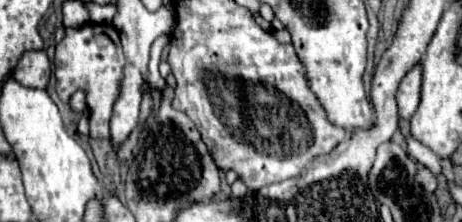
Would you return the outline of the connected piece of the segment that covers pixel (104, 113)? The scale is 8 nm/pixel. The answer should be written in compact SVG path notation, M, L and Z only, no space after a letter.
M83 25L77 29L65 29L63 41L55 49L55 79L57 95L61 101L69 101L77 89L87 91L87 105L91 117L91 137L109 137L109 117L113 101L117 99L119 79L125 65L119 33L111 25Z

